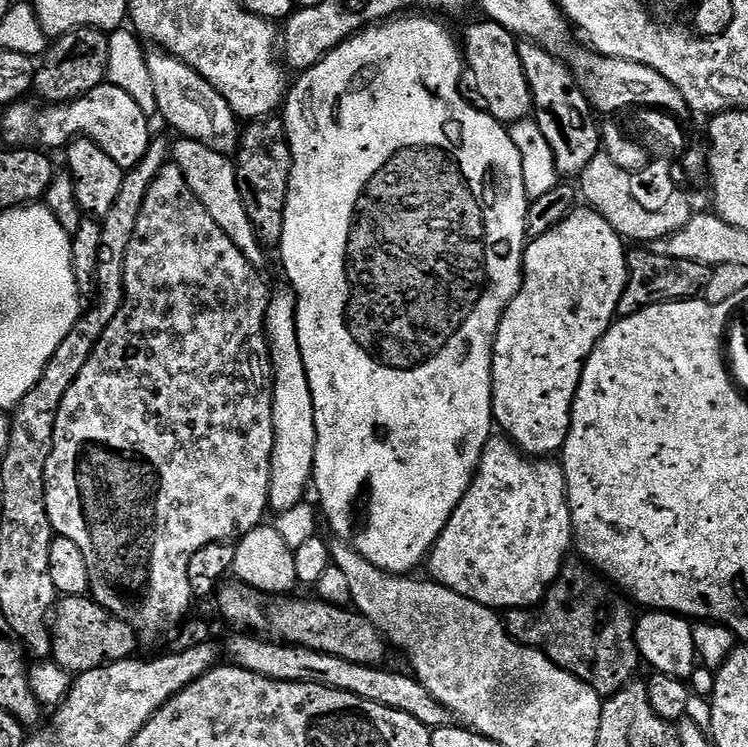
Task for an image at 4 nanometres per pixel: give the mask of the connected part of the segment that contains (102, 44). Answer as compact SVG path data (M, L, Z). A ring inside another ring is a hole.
M79 28L70 30L65 36L57 36L39 61L36 70L35 95L44 99L45 105L68 104L85 96L107 77L107 60L110 58L108 36L99 28Z

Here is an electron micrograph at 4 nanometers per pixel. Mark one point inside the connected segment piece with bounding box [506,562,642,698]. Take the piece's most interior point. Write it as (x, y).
(584, 628)

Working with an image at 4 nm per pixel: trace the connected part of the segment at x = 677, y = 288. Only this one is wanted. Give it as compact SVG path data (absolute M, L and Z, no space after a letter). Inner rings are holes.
M636 246L628 252L628 281L620 299L620 316L632 316L655 304L666 304L670 300L695 301L703 293L708 273L707 264L690 262L682 258L666 258L654 254L647 247Z

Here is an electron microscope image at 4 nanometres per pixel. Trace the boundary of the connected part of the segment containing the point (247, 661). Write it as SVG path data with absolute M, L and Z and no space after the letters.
M255 634L232 635L236 636L228 640L228 656L232 659L229 661L237 668L245 668L271 680L310 682L349 692L358 698L366 698L366 702L378 702L382 706L390 706L390 710L402 710L402 714L410 714L410 718L418 718L422 726L433 730L443 728L449 723L448 709L432 697L430 690L426 690L426 686L422 686L415 675L407 671L406 673L391 672L388 666L366 666L346 662L346 658L338 658L334 654L322 654L318 650L293 644L279 644L277 640L266 640Z

